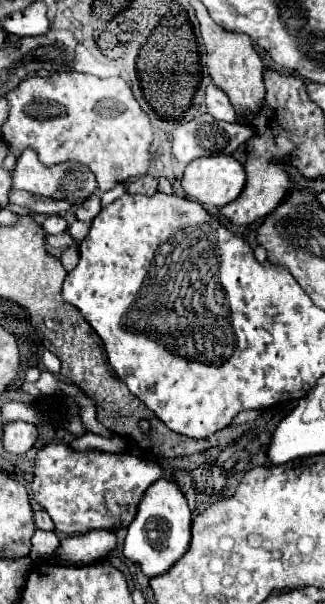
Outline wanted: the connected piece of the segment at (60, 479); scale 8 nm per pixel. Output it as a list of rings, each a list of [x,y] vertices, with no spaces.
[[[46,445],[36,457],[32,493],[52,517],[56,529],[66,535],[80,535],[92,529],[116,531],[132,523],[144,491],[162,475],[164,471],[158,463],[146,463],[136,455],[78,453],[68,445]]]

